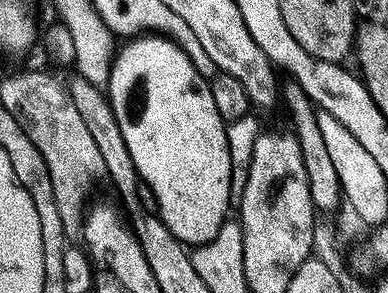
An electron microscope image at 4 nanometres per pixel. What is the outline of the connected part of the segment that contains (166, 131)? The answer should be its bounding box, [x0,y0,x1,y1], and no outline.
[107,33,235,245]

